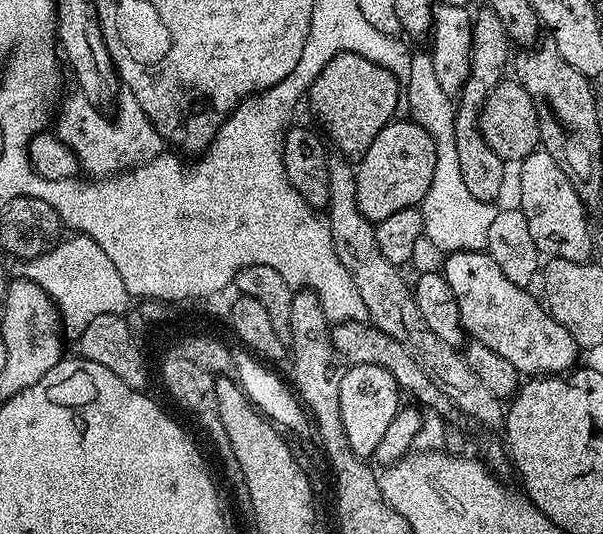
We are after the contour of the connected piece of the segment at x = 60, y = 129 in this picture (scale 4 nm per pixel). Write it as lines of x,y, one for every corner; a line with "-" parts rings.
80,93
72,94
73,95
67,96
65,100
63,100
64,98
62,98
60,100
60,103
62,102
61,108
59,108
60,103
59,106
56,108
55,119
57,115
57,128
55,128
55,134
63,141
63,145
67,145
75,153
75,157
81,162
81,171
84,172
84,174
89,174
86,176
109,177
105,175
117,175
120,173
120,171
122,171
122,173
128,173
134,169
140,168
142,165
148,165
150,161
152,161
152,159
156,158
157,155
162,154
162,152
166,150
166,140
162,139
161,134
157,132
157,126
149,120
147,113
143,113
143,105
139,105
139,101
133,95
130,95
128,93
122,94
115,104
115,110
112,112
112,114
114,113
113,119
108,119
108,117
105,116
108,114
102,113
100,110
98,110
98,108
93,107
91,105
91,101
87,101
87,97
85,95
82,95

